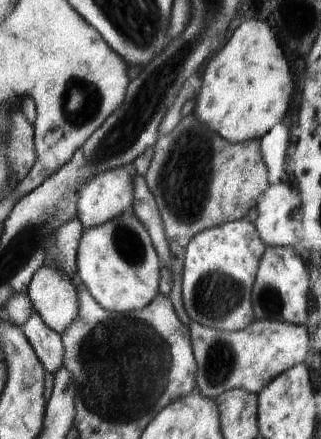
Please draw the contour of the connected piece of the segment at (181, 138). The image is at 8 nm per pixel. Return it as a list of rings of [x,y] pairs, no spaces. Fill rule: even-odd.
[[[193,114],[181,117],[171,133],[158,137],[153,159],[144,176],[163,220],[171,252],[173,289],[168,299],[177,318],[188,327],[192,320],[183,304],[181,273],[189,241],[204,230],[243,219],[253,206],[257,206],[270,185],[261,154],[261,140],[246,140],[243,144],[227,142],[203,126],[205,124],[199,124]]]

